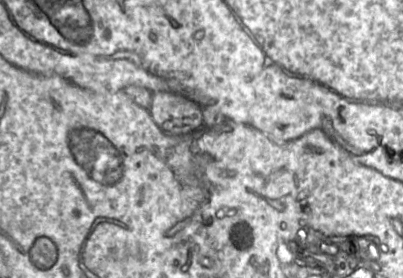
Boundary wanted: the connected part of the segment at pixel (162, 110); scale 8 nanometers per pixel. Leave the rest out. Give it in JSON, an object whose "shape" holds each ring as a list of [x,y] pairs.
{"shape":[[[153,93],[149,112],[155,124],[172,136],[185,135],[203,127],[202,107],[177,93]]]}

